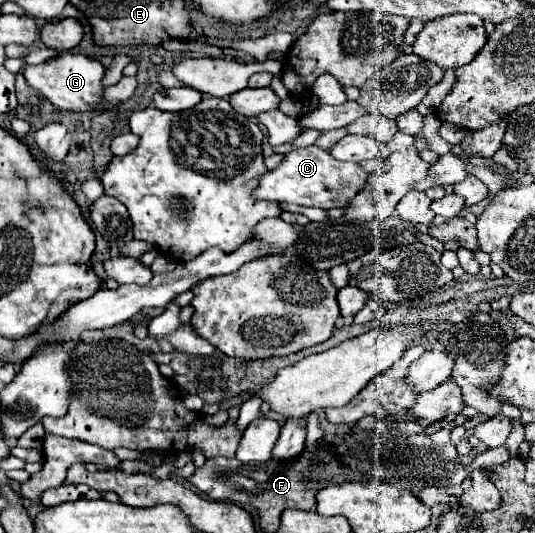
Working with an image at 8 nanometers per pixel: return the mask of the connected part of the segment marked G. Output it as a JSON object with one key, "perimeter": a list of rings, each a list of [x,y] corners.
{"perimeter":[[[71,52],[59,54],[53,62],[45,62],[39,66],[25,66],[23,72],[31,88],[39,90],[53,106],[71,112],[87,112],[103,102],[103,94],[105,94],[105,86],[101,82],[103,74],[105,68],[101,66],[99,60],[93,60],[83,54],[71,54]]]}

